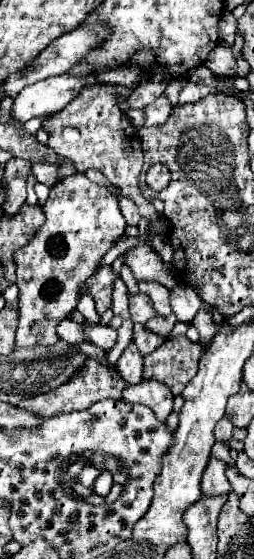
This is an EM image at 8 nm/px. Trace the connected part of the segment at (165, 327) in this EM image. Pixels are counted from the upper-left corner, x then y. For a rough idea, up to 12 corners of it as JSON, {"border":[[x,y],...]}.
{"border":[[155,316],[145,326],[145,330],[169,336],[175,326],[175,316]]}

